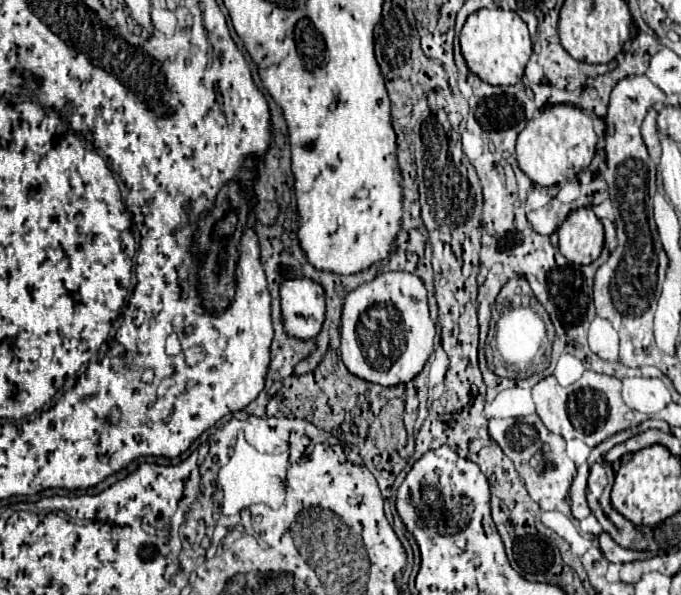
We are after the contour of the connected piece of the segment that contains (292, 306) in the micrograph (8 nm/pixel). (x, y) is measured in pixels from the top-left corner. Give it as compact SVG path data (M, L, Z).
M285 278L279 286L283 328L287 336L311 340L325 320L325 290L311 278Z

